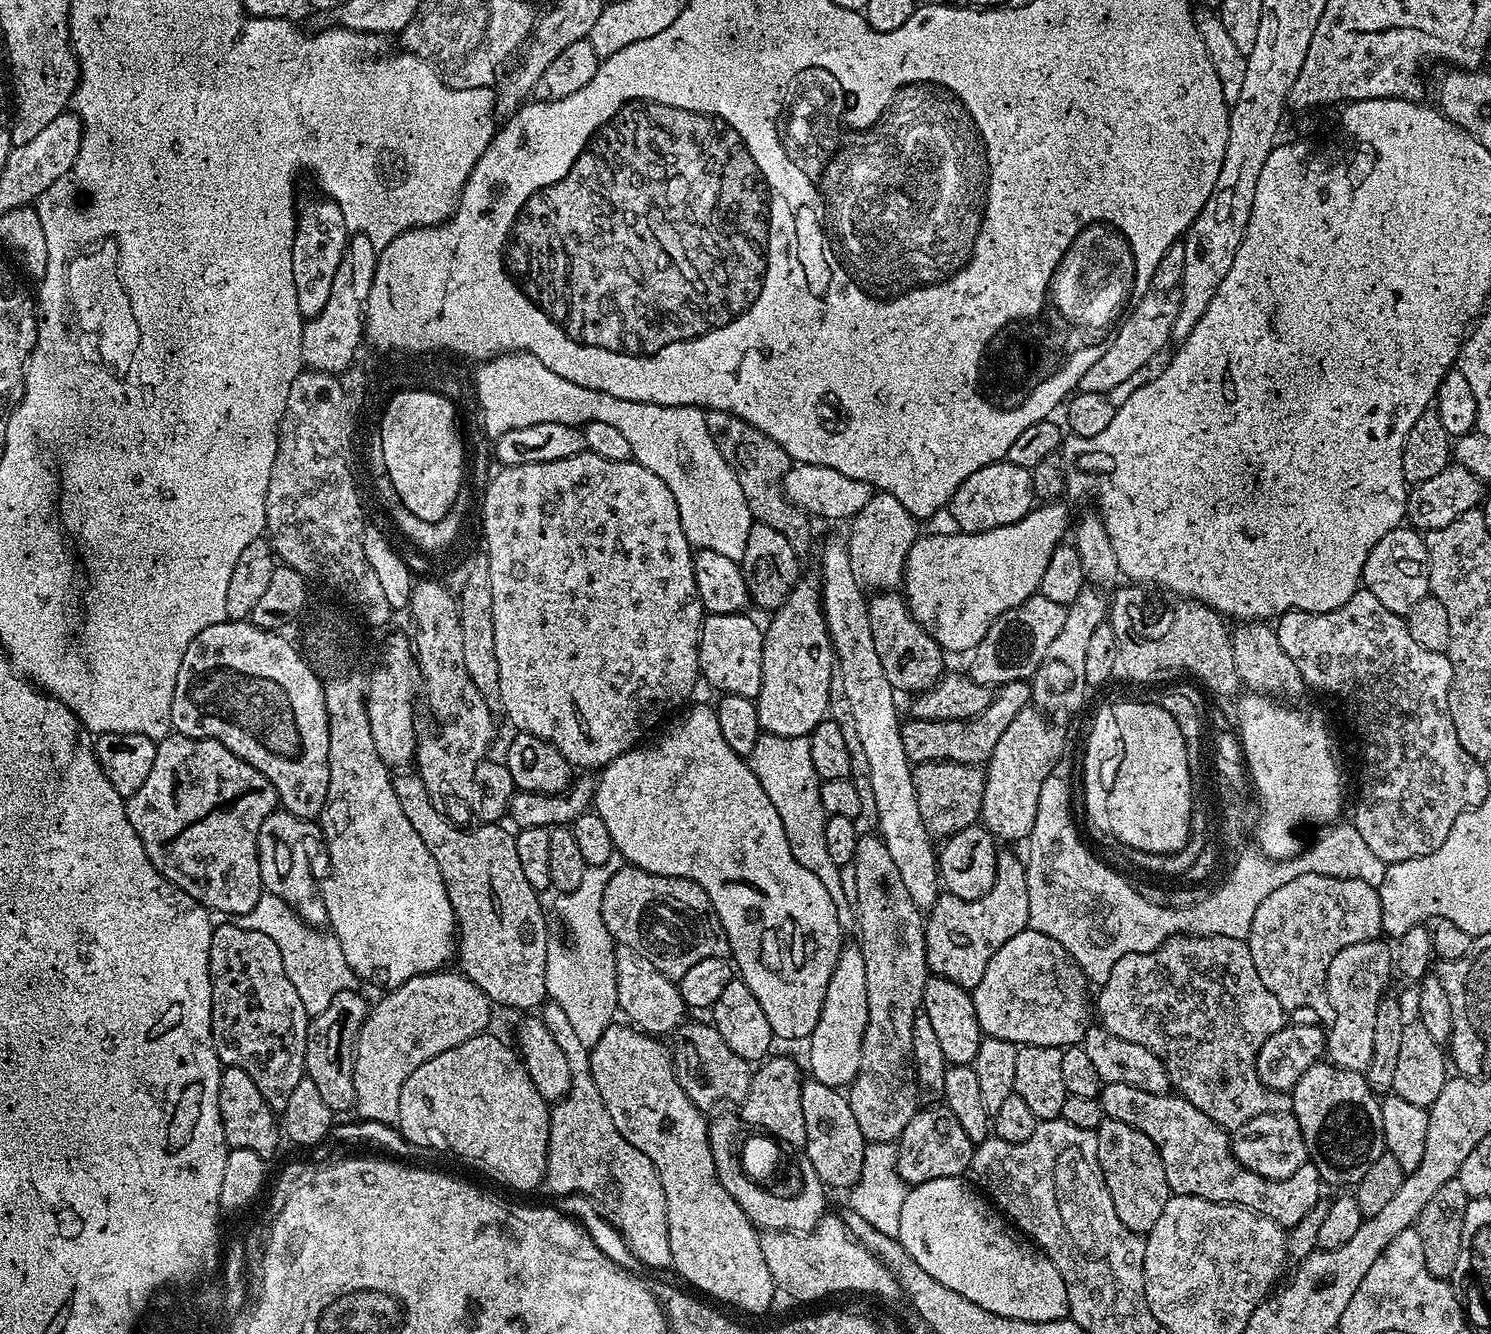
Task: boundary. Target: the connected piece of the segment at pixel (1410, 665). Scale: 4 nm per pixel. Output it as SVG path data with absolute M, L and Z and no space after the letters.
M1366 590L1356 591L1345 604L1329 612L1298 612L1295 610L1285 612L1275 621L1274 627L1278 634L1278 642L1282 642L1282 650L1286 650L1286 654L1293 660L1294 666L1298 666L1298 674L1302 674L1305 685L1309 689L1312 687L1316 692L1325 692L1326 695L1333 696L1340 703L1341 713L1345 721L1352 717L1352 712L1358 710L1358 698L1364 698L1364 696L1418 696L1418 700L1420 700L1420 696L1448 696L1452 681L1452 663L1447 654L1431 652L1418 646L1418 642L1414 642L1414 638L1410 638L1407 619L1386 610L1386 606L1382 606L1382 602L1378 602L1378 598L1374 598L1374 594L1370 594Z

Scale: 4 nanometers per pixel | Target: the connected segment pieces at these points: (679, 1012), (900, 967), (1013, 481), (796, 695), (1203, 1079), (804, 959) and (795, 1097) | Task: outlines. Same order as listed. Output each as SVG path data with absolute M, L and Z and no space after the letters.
M624 945L617 947L615 962L617 1007L635 1027L649 1035L660 1036L673 1033L685 1023L688 1009L675 981L651 968L648 960L638 959L636 953Z
M861 835L857 842L855 859L850 864L850 871L856 879L856 892L854 888L854 907L856 909L856 924L860 928L860 937L858 943L862 950L862 962L866 962L866 1010L868 1017L866 1018L866 1034L862 1038L862 1058L858 1066L858 1074L851 1082L847 1089L846 1095L850 1102L850 1110L854 1110L854 1119L858 1122L858 1130L862 1130L865 1141L868 1144L890 1144L899 1141L902 1130L906 1130L906 1122L910 1122L910 1118L914 1118L914 1114L918 1110L918 1089L916 1086L916 1067L912 1061L912 1035L914 1034L914 1022L918 1013L921 1011L924 1003L924 991L930 979L928 970L928 959L926 958L926 942L924 941L924 929L926 927L926 916L920 907L911 900L911 896L906 885L902 880L902 876L898 872L898 867L890 858L890 851L884 845L879 835L866 836Z
M1001 462L990 466L982 466L982 470L974 470L974 474L970 474L970 478L966 478L966 482L962 482L962 486L958 486L958 490L954 490L946 512L947 515L952 515L952 520L956 523L953 525L959 531L985 532L986 530L994 530L998 526L1010 526L1014 522L1018 522L1026 513L1032 511L1036 499L1036 492L1032 488L1029 469Z
M801 575L789 598L769 620L768 628L766 626L764 630L762 686L754 698L761 729L770 736L808 736L829 715L830 682L836 674L835 652L820 601L819 575Z
M1172 935L1164 944L1158 945L1153 952L1128 953L1119 958L1113 968L1106 972L1106 978L1108 981L1101 986L1100 997L1097 1000L1095 997L1094 1000L1095 1011L1096 1008L1100 1011L1099 1023L1106 1030L1110 1030L1110 1034L1118 1034L1118 1038L1126 1038L1126 1042L1138 1042L1138 1046L1146 1046L1146 1050L1153 1052L1166 1066L1171 1087L1184 1099L1198 1106L1198 1110L1202 1110L1202 1114L1209 1116L1219 1128L1235 1130L1238 1126L1250 1122L1250 1118L1258 1118L1258 1114L1291 1109L1291 1095L1272 1091L1259 1080L1256 1059L1260 1047L1272 1034L1279 1032L1286 1025L1286 1019L1284 1019L1286 1007L1279 995L1268 989L1259 978L1250 950L1244 940L1222 936Z
M696 708L673 732L665 734L661 740L653 744L631 748L626 754L614 758L605 764L598 776L594 799L594 810L606 822L606 830L610 830L613 849L625 856L629 865L641 868L643 872L653 872L659 876L681 876L693 880L714 902L714 910L726 930L728 950L731 963L738 973L739 979L758 998L758 1006L762 1006L762 1014L766 1014L766 1022L770 1022L773 1037L784 1040L800 1040L812 1035L818 1022L818 1014L822 1010L822 1002L826 998L826 988L830 986L830 978L834 974L834 966L838 962L838 954L842 947L842 929L838 922L838 914L834 910L834 902L830 894L826 894L826 886L818 882L818 877L810 874L798 858L790 850L790 842L786 842L786 830L782 830L782 818L778 818L778 810L774 810L774 802L766 798L766 790L762 790L762 782L753 774L745 757L739 756L730 748L722 736L721 727L716 717L716 708Z
M775 1056L765 1059L753 1071L749 1092L739 1105L738 1115L745 1125L753 1124L753 1129L776 1136L782 1142L790 1142L803 1149L806 1142L806 1118L802 1114L800 1068L788 1056Z

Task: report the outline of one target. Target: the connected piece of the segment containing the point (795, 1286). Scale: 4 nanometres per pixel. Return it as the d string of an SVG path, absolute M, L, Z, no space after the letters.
M824 1214L817 1226L807 1234L787 1231L761 1231L760 1245L766 1258L766 1266L772 1275L772 1283L781 1293L793 1296L796 1300L820 1300L835 1292L869 1292L878 1298L880 1288L884 1288L884 1266L879 1257L857 1242L848 1232L847 1226L839 1215Z

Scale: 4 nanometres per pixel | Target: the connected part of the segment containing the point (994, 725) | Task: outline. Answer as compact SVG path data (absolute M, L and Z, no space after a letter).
M1000 690L995 693L992 705L972 720L918 720L905 719L900 725L902 747L913 765L925 764L931 760L949 760L955 764L983 765L994 754L998 738L1006 731L1006 726L1014 722L1014 717L1029 707L1027 691Z

